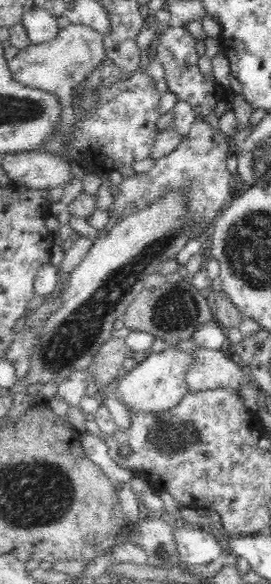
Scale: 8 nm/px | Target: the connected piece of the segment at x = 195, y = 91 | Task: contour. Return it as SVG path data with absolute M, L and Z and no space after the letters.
M168 27L162 31L159 44L157 46L157 57L164 66L166 84L172 93L177 96L177 100L189 102L195 111L197 117L207 117L210 111L217 104L215 96L215 82L206 79L205 75L199 69L199 54L197 54L197 41L194 36L185 28Z

